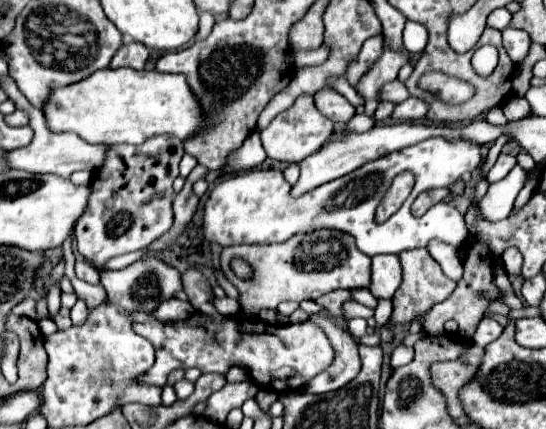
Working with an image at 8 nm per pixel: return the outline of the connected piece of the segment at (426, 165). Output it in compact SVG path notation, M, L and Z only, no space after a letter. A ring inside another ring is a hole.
M440 137L428 138L416 146L392 152L382 160L374 160L374 164L364 164L362 168L358 168L358 172L350 172L350 176L342 176L302 196L290 194L292 186L284 180L282 170L254 168L246 174L228 176L214 186L204 204L202 234L206 242L214 242L220 246L280 244L296 234L308 234L328 228L350 234L356 240L358 250L368 256L400 254L402 250L426 248L432 240L440 240L454 248L460 248L466 242L468 226L464 216L454 210L454 206L436 204L420 218L414 218L410 214L410 206L414 202L414 196L418 196L420 192L428 188L450 188L452 182L462 176L462 172L474 172L476 168L480 168L480 164L482 156L479 144L464 140L450 142ZM404 170L410 170L416 176L412 194L394 216L390 216L382 224L376 224L376 208L380 198L390 188L392 178Z

